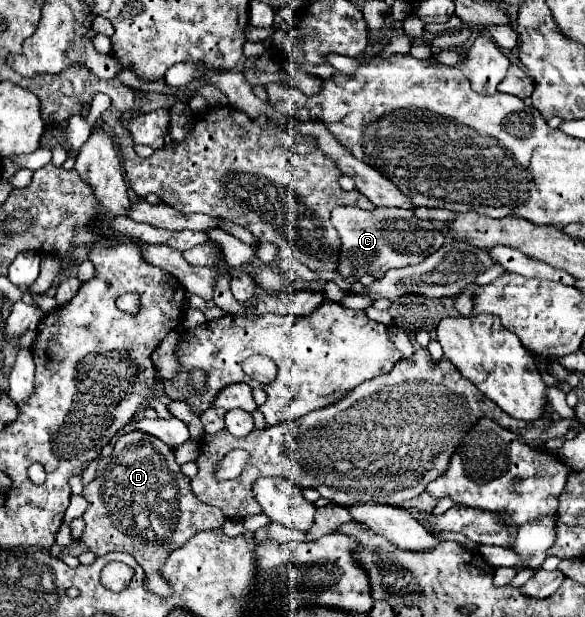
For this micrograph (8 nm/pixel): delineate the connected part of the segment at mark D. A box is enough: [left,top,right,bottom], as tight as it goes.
[80,431,226,595]

